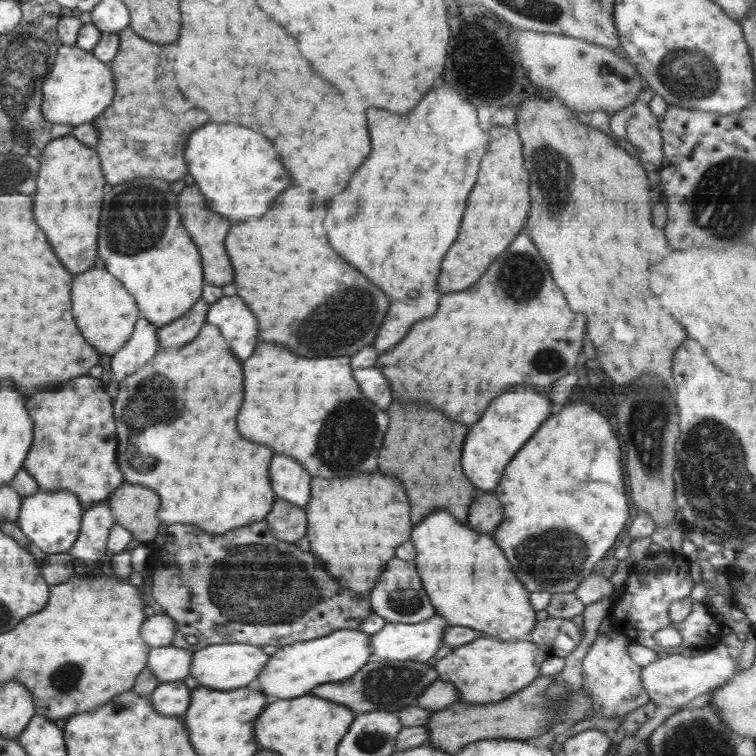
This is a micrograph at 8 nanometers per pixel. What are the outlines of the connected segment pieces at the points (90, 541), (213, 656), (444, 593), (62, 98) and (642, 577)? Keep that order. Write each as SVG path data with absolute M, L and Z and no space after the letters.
M107 500L98 501L84 511L79 534L69 553L84 562L87 572L96 571L100 558L108 553L108 536L115 525L115 516Z
M248 643L210 644L192 654L190 676L197 679L198 686L212 687L218 690L232 690L246 687L260 676L262 668L268 664L270 655L264 653L261 646Z
M446 509L431 512L418 521L412 529L410 539L416 549L415 565L422 584L436 613L454 626L465 626L482 631L483 636L498 637L504 641L526 639L536 625L536 610L530 604L530 591L510 570L504 551L492 540L492 535L471 529L460 523Z
M60 45L54 66L43 82L43 102L40 109L44 119L56 125L72 125L73 127L90 123L101 115L114 98L114 73L111 67L76 45Z
M664 552L646 556L631 566L628 580L619 599L613 602L610 613L611 626L618 633L628 637L633 643L645 646L657 653L668 652L658 646L652 636L666 626L672 626L668 608L672 602L690 596L695 582L690 578L689 563L684 555Z

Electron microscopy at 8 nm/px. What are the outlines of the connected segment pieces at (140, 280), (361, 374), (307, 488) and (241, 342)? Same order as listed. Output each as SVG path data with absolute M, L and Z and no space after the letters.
M138 178L118 186L112 186L102 204L98 254L110 272L134 296L143 317L158 328L180 318L202 297L203 265L196 244L180 224L178 198L170 189L170 183L160 178Z
M364 367L353 370L353 378L358 383L361 393L374 401L374 404L385 411L393 402L390 382L376 367Z
M276 454L269 466L270 485L277 498L305 508L310 500L313 477L290 456Z
M223 296L211 304L206 323L220 329L220 333L238 358L246 360L256 348L258 322L240 296Z

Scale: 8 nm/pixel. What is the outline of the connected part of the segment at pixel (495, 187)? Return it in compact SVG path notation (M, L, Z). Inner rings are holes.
M492 126L488 150L482 156L476 186L470 192L468 208L462 218L460 234L442 260L440 292L458 292L472 286L484 270L494 262L500 252L518 236L526 224L530 210L528 196L528 172L522 164L522 148L519 134L514 126Z

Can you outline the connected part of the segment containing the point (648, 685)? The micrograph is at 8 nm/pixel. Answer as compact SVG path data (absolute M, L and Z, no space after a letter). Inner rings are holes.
M719 642L713 647L702 649L693 657L685 657L680 653L668 655L667 658L658 658L652 664L642 667L640 679L649 700L656 706L682 707L696 696L712 692L726 684L736 674L737 668L730 655L730 647Z

